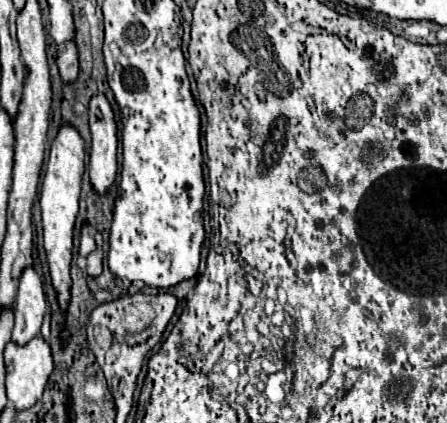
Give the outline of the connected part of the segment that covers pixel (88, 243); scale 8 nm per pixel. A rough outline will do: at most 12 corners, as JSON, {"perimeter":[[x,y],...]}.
{"perimeter":[[88,227],[80,230],[78,254],[86,258],[94,250]]}

